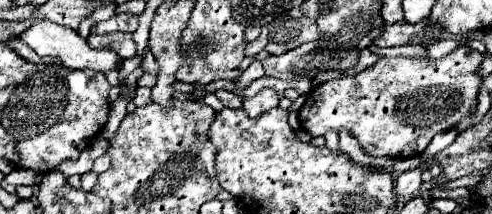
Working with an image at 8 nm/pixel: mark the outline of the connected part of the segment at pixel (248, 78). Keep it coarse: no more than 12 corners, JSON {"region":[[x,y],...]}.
{"region":[[255,60],[235,83],[233,93],[242,97],[243,90],[256,79],[264,76],[260,61]]}

